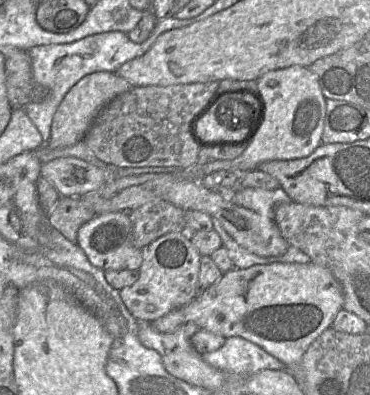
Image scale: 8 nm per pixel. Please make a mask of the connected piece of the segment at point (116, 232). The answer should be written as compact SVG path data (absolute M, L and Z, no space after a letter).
M127 211L96 215L78 230L76 244L88 261L95 267L106 270L136 270L143 260L143 249L136 247L132 239L132 226Z

